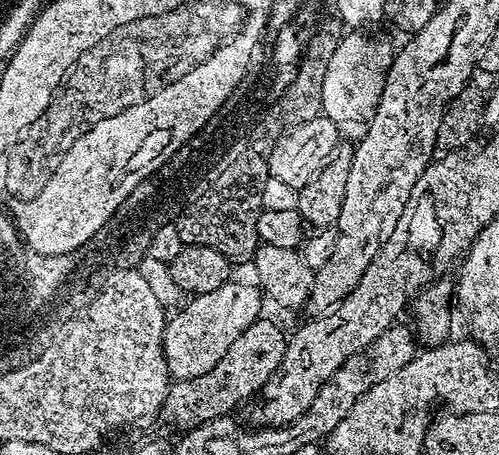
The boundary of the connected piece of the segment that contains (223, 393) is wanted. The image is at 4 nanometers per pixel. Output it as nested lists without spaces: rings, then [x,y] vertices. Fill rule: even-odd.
[[[257,319],[250,323],[250,327],[246,327],[246,331],[242,331],[234,343],[230,343],[230,351],[226,351],[226,355],[222,355],[222,359],[218,359],[210,371],[185,381],[173,380],[169,384],[162,414],[176,430],[187,431],[216,417],[227,417],[247,397],[255,393],[257,396],[263,390],[266,379],[274,373],[278,363],[282,363],[282,355],[288,346],[286,333],[274,322],[264,320]]]

